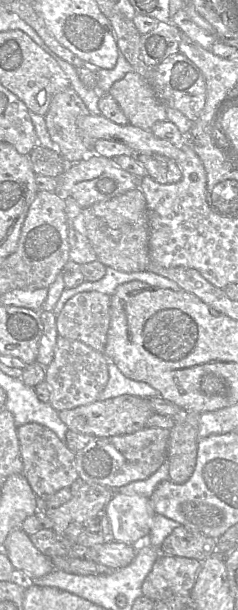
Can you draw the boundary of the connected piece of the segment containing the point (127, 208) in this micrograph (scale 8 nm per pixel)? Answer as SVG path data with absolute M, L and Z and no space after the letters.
M140 187L86 207L82 214L85 235L97 260L106 267L122 272L140 272L148 269L151 265L148 210L146 198Z

